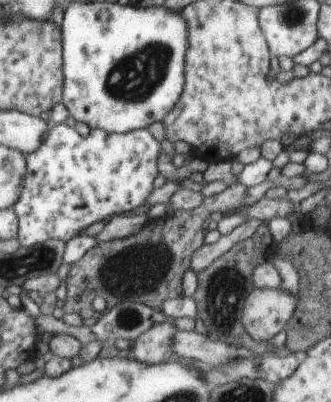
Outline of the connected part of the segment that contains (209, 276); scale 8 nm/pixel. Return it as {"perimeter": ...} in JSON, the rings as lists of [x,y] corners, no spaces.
{"perimeter":[[[263,227],[243,241],[235,243],[229,251],[222,253],[205,269],[196,273],[197,287],[193,291],[193,301],[197,307],[196,317],[203,321],[206,335],[212,339],[219,339],[223,343],[241,347],[239,352],[248,350],[253,340],[247,335],[241,323],[241,309],[245,303],[245,297],[251,293],[254,285],[251,279],[251,271],[255,265],[265,260],[272,254],[272,241],[269,229]]]}

